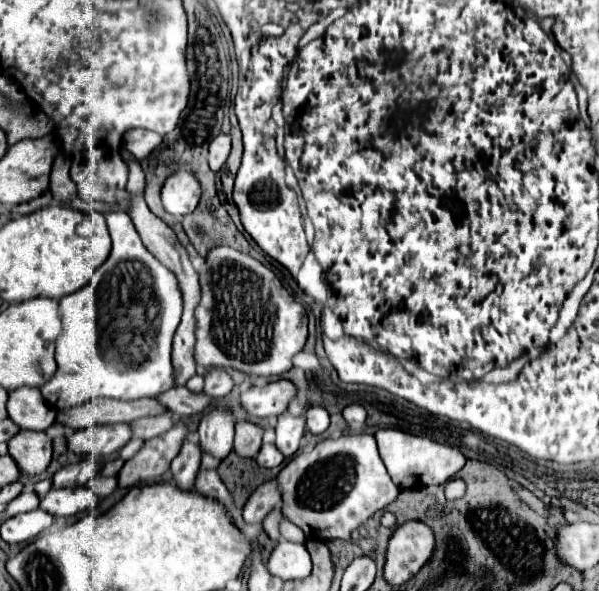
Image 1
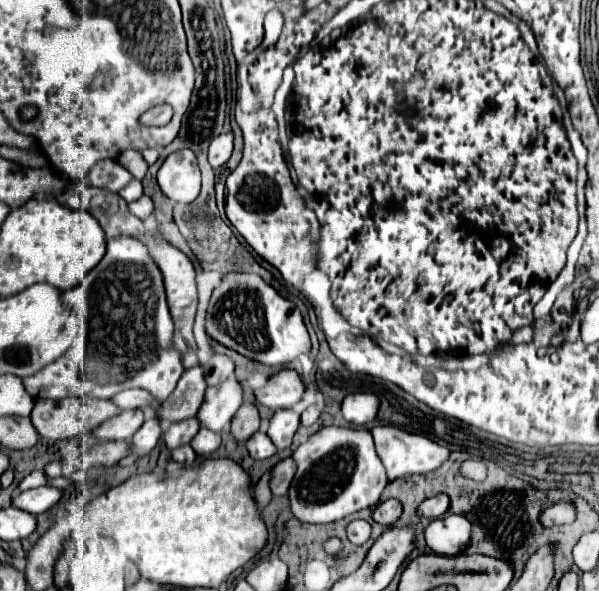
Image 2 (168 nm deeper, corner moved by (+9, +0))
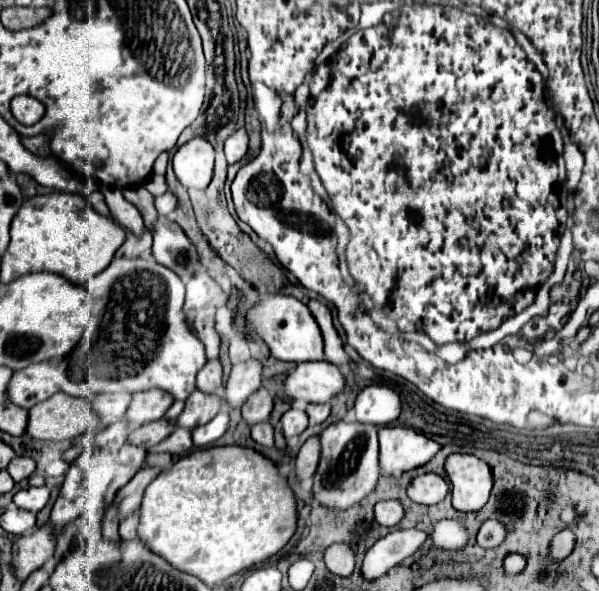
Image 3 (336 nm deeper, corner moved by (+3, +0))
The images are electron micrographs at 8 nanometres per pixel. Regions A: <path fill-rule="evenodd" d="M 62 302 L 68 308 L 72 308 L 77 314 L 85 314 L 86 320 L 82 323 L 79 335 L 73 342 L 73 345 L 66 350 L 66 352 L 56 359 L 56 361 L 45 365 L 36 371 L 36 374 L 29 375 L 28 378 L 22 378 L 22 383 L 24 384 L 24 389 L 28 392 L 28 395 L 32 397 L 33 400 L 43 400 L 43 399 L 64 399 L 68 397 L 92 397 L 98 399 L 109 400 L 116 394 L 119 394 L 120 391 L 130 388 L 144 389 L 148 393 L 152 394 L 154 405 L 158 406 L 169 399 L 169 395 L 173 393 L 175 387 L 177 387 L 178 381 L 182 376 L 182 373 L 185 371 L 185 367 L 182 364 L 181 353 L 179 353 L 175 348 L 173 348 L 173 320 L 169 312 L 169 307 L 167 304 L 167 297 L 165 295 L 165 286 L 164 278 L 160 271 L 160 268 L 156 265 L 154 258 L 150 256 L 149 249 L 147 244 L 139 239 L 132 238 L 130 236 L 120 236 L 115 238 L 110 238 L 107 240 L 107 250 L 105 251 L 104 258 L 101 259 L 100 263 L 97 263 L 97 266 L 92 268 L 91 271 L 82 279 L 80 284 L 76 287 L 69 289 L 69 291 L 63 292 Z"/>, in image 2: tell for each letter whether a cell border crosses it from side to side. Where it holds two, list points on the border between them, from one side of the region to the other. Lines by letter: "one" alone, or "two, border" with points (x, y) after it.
A: one

